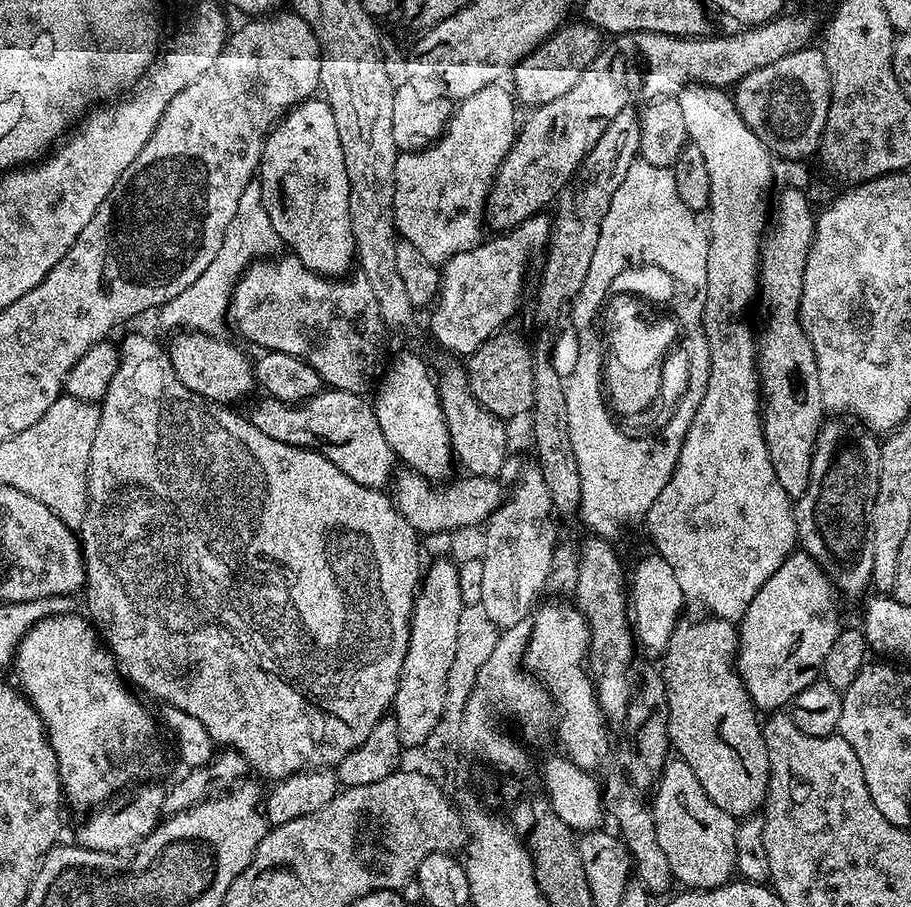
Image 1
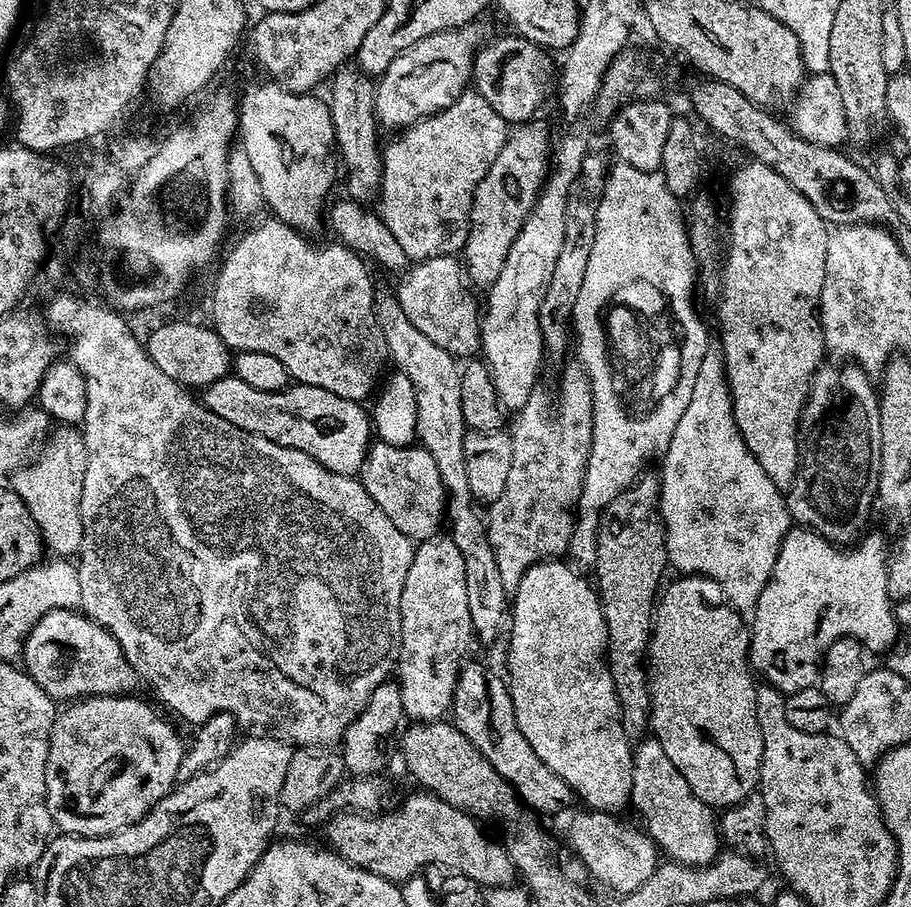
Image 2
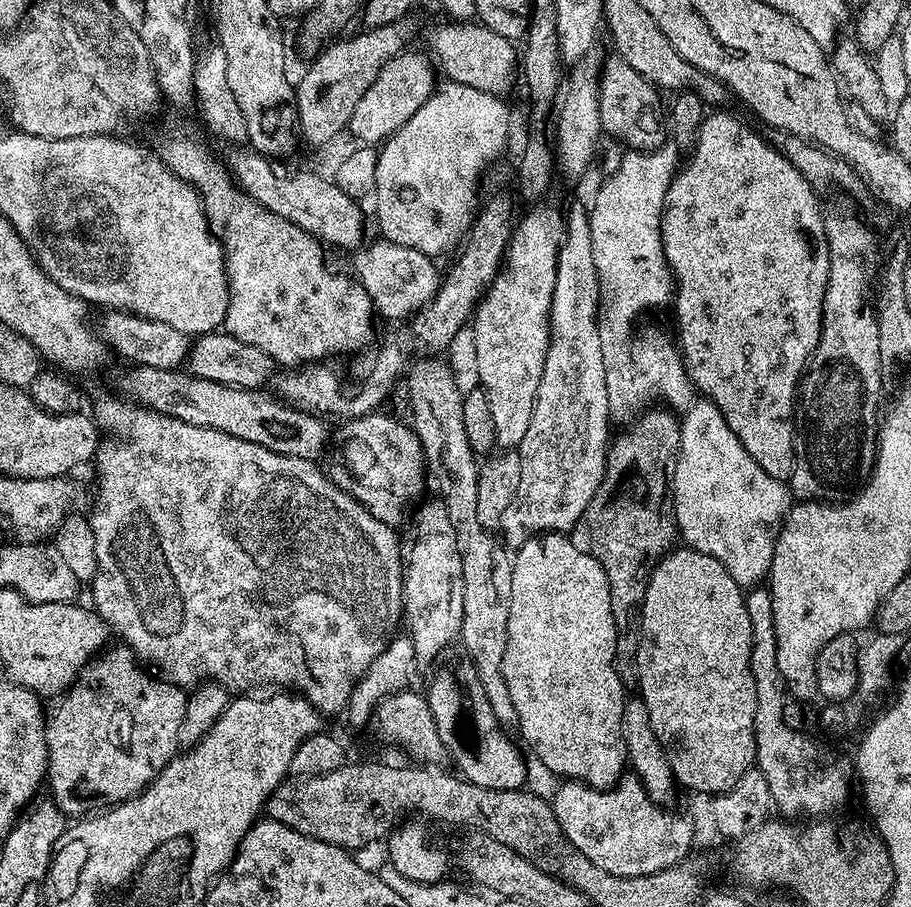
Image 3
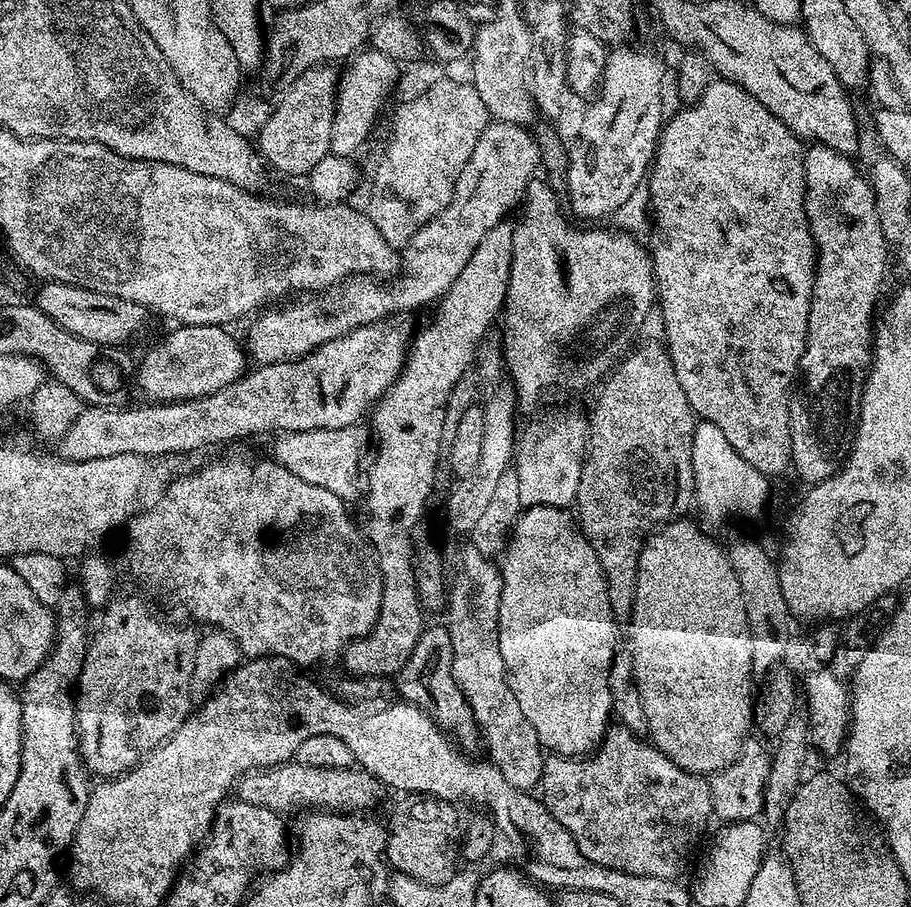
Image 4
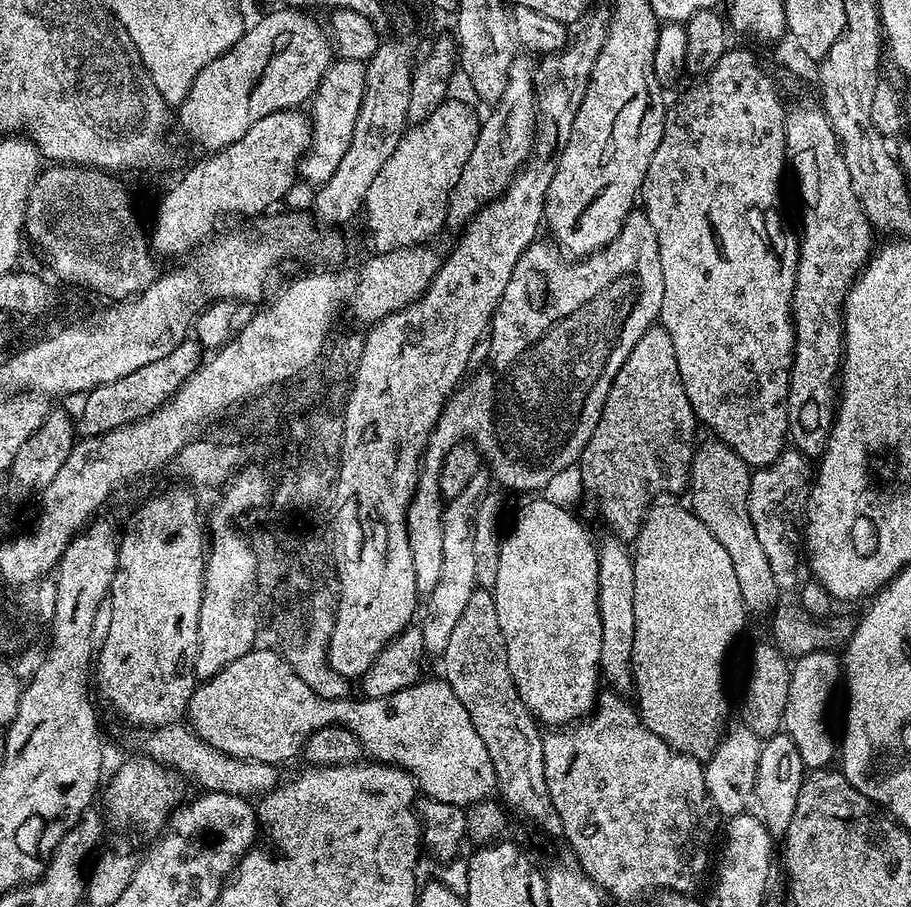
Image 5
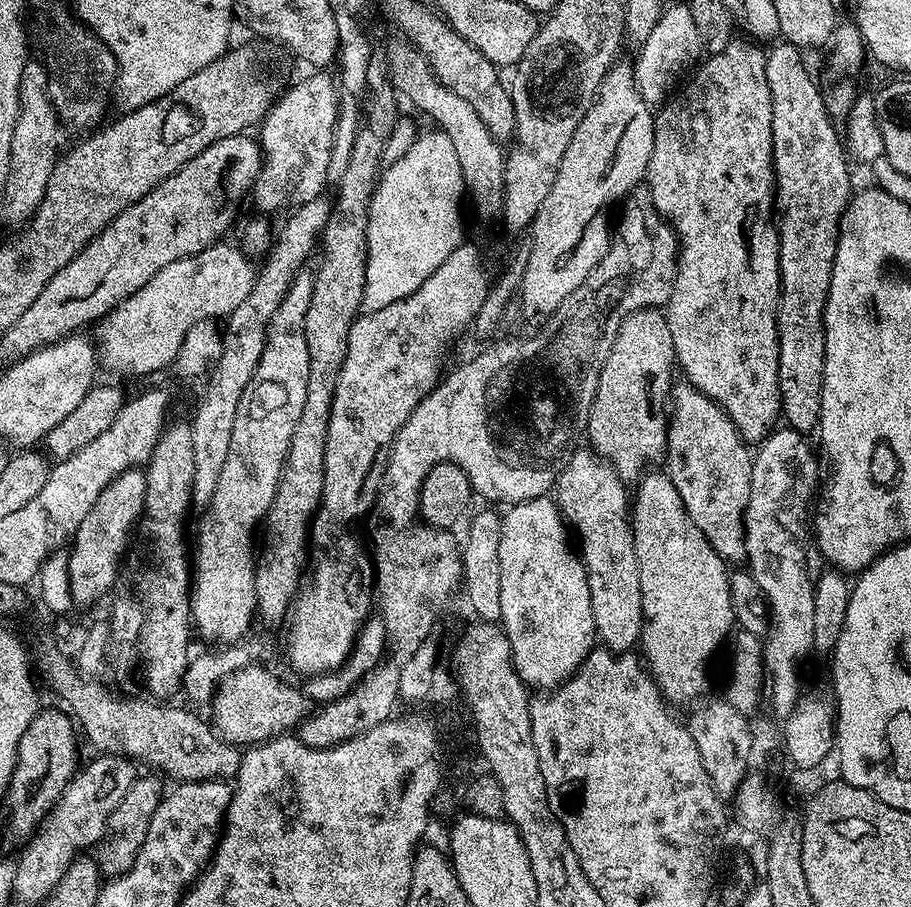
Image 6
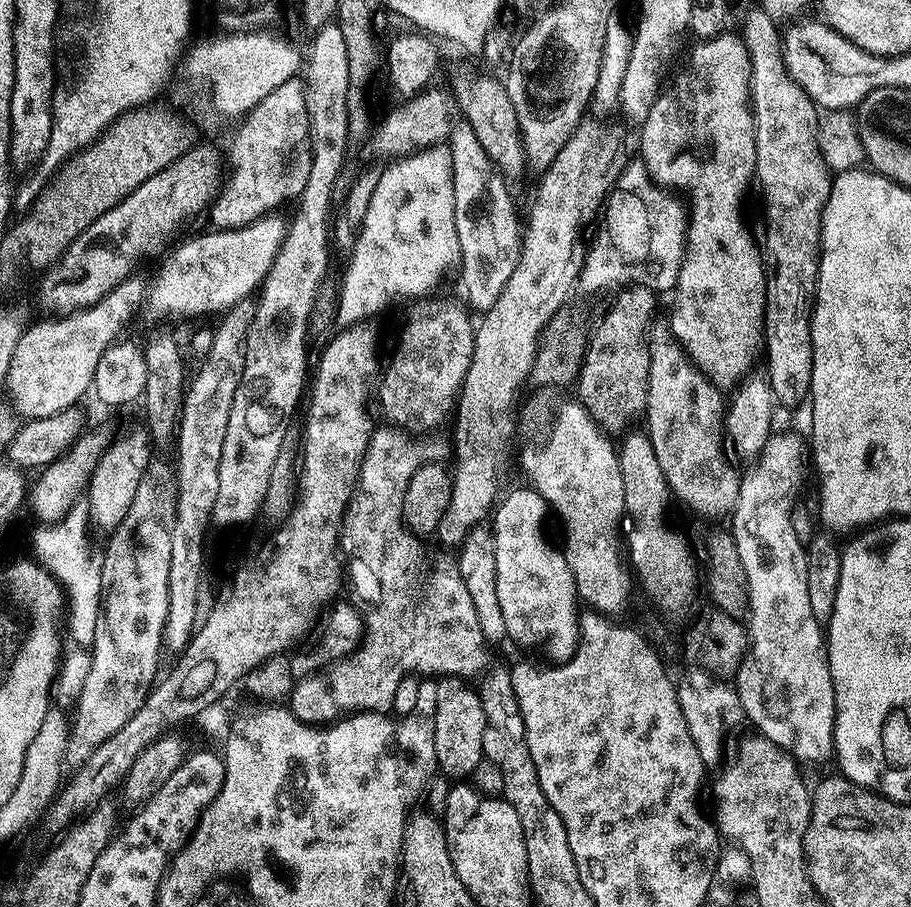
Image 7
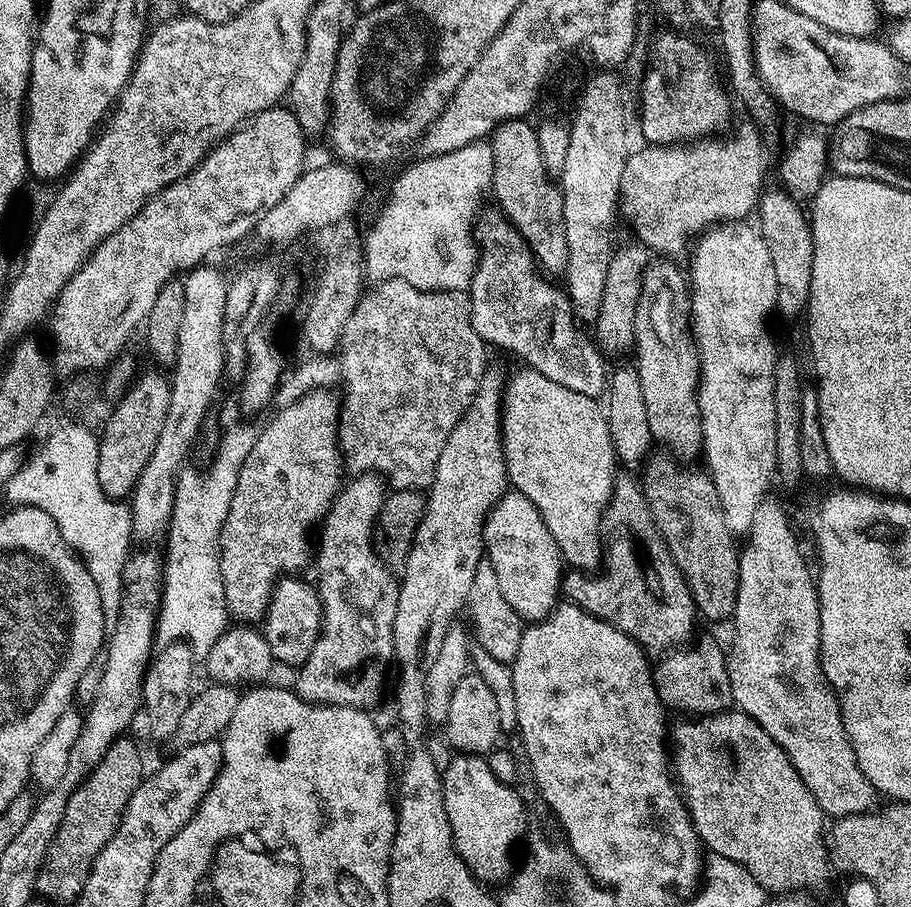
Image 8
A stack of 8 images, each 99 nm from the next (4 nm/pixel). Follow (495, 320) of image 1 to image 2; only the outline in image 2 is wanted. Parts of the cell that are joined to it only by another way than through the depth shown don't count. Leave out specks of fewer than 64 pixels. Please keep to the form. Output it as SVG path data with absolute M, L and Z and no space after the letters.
M455 255L435 256L413 263L402 279L404 281L394 288L402 310L434 346L442 346L442 350L457 358L468 358L480 352L482 308L472 297L468 273Z

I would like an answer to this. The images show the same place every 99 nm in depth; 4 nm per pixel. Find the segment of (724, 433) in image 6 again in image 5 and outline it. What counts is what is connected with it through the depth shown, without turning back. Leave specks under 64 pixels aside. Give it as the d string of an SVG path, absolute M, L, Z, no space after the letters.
M709 438L704 445L697 447L692 454L692 467L688 469L687 491L692 492L690 507L718 538L718 543L726 549L730 562L734 562L734 574L738 578L738 590L742 590L744 607L749 613L771 613L777 607L776 599L782 596L778 582L774 582L774 570L770 570L770 562L766 553L758 543L758 534L754 534L754 522L750 522L748 509L748 488L751 486L750 469L747 462L738 458L730 446L722 441Z

